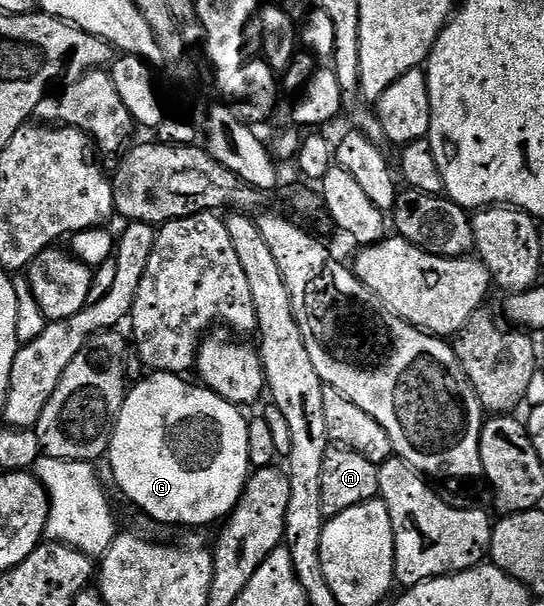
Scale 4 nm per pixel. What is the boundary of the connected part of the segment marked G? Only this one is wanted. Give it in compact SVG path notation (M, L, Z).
M152 372L147 376L151 377L128 388L111 436L111 473L120 491L139 508L140 514L167 527L222 522L234 511L253 469L249 459L249 421L243 418L244 410L221 399L212 389L199 383L190 385L174 373Z

